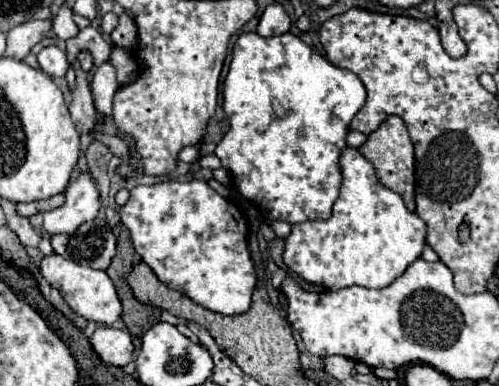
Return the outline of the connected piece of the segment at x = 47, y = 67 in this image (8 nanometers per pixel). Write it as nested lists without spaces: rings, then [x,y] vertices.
[[[46,46],[38,54],[38,62],[40,62],[40,68],[46,74],[50,74],[50,76],[66,76],[68,60],[66,60],[66,54],[58,46]]]

